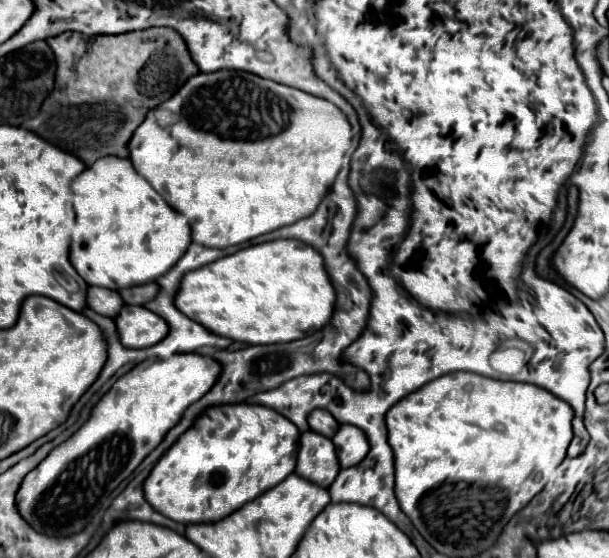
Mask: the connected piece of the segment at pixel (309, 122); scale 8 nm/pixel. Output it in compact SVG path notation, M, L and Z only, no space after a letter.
M218 70L212 74L200 72L198 76L192 76L190 80L186 80L186 84L180 88L180 92L176 92L166 104L162 104L162 108L168 112L166 120L178 120L178 122L158 124L154 110L150 110L146 120L138 126L138 132L134 132L134 136L130 140L130 160L132 160L134 168L138 170L138 174L142 174L174 210L178 210L180 214L186 216L186 220L192 226L192 240L202 246L208 246L208 248L236 246L236 244L256 238L256 236L278 230L282 226L290 226L302 218L308 218L318 208L322 198L328 194L330 186L334 184L334 178L342 166L344 154L348 152L350 140L352 140L352 126L350 126L346 114L336 104L332 104L324 98L318 98L318 96L312 96L308 92L302 92L298 88L284 86L274 80L266 80L266 78L254 76L250 72L240 72L240 70Z

